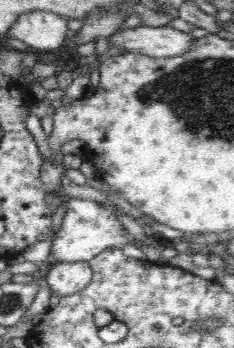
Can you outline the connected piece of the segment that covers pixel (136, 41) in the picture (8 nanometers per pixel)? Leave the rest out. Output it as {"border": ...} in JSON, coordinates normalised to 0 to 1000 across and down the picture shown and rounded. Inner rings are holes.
{"border":[[[585,75],[500,92],[466,109],[466,124],[474,138],[526,138],[530,152],[714,167],[808,149],[833,115],[799,92],[718,75]]]}

